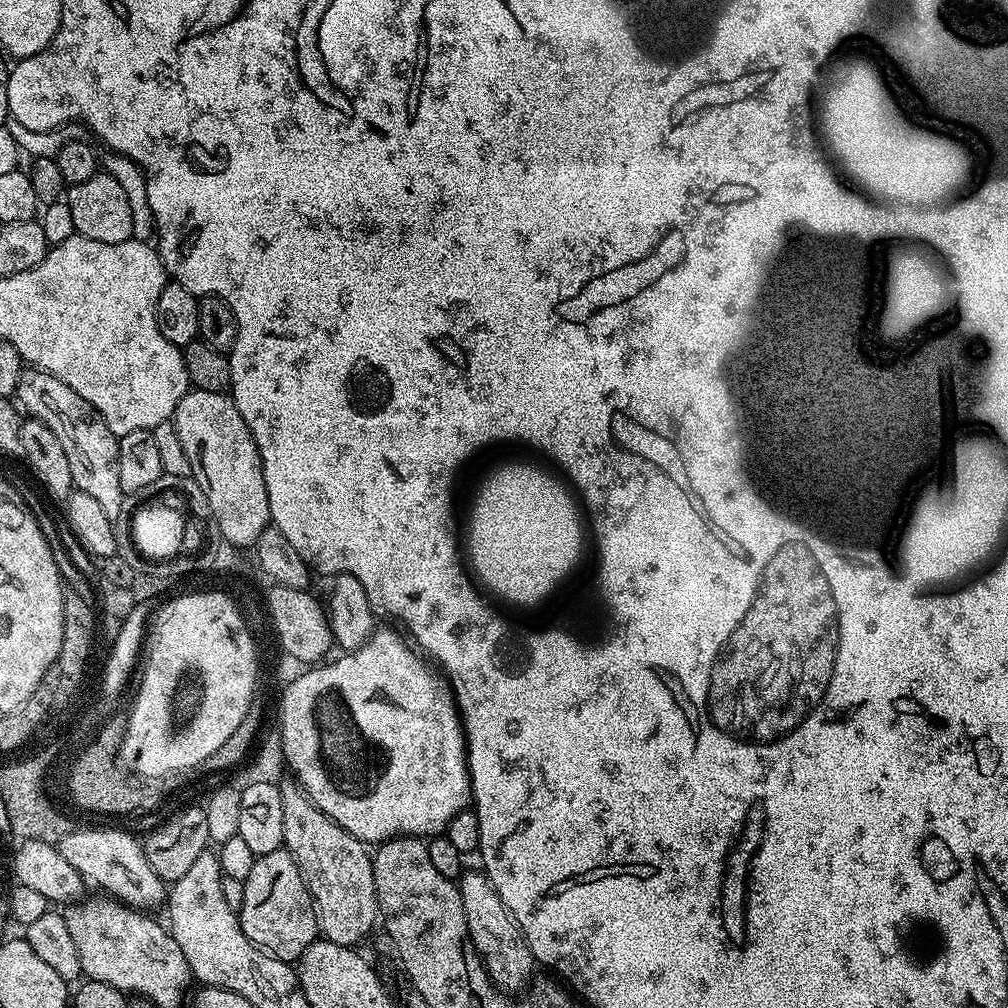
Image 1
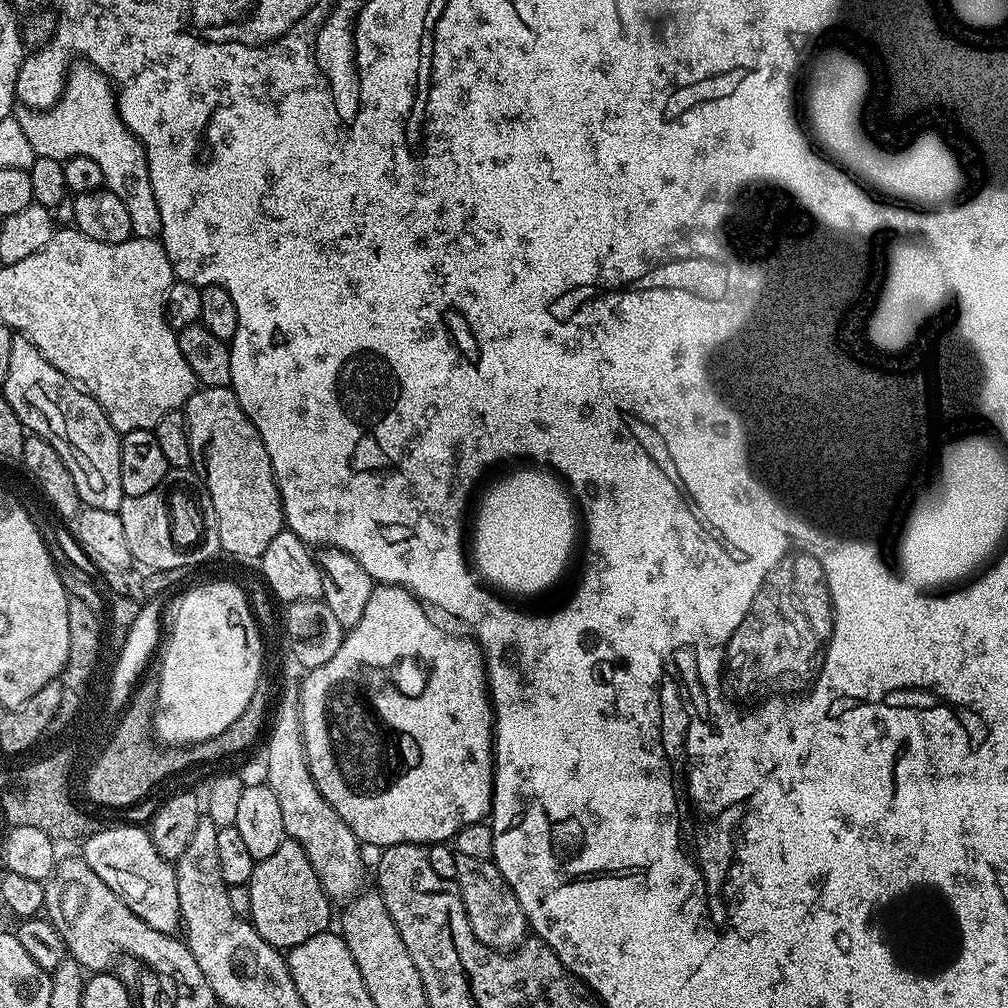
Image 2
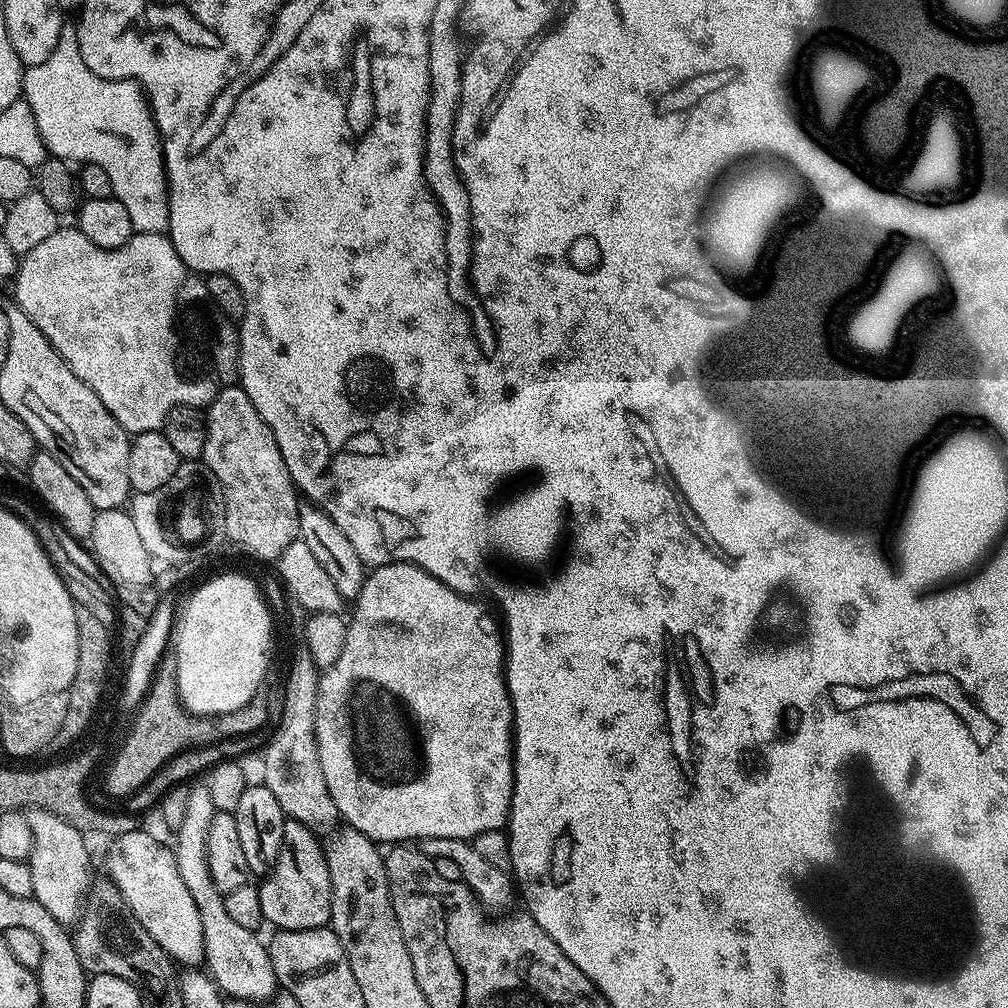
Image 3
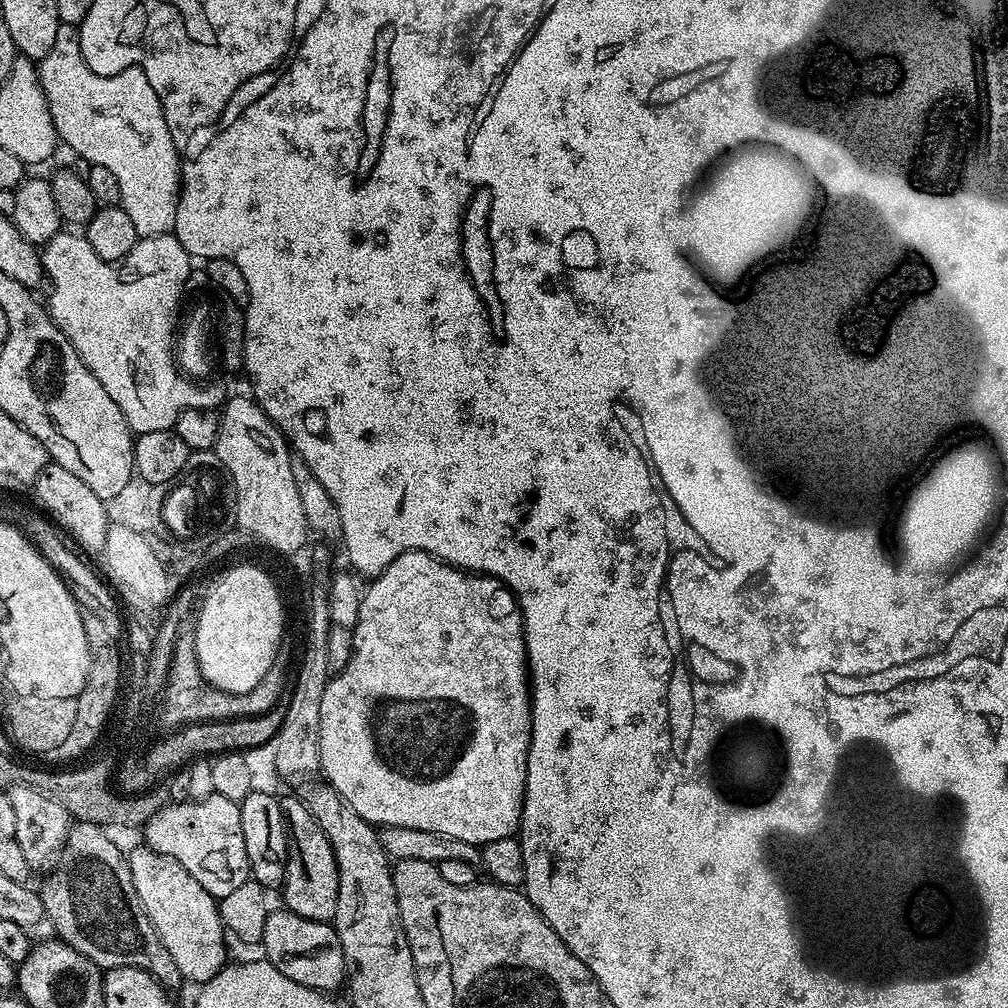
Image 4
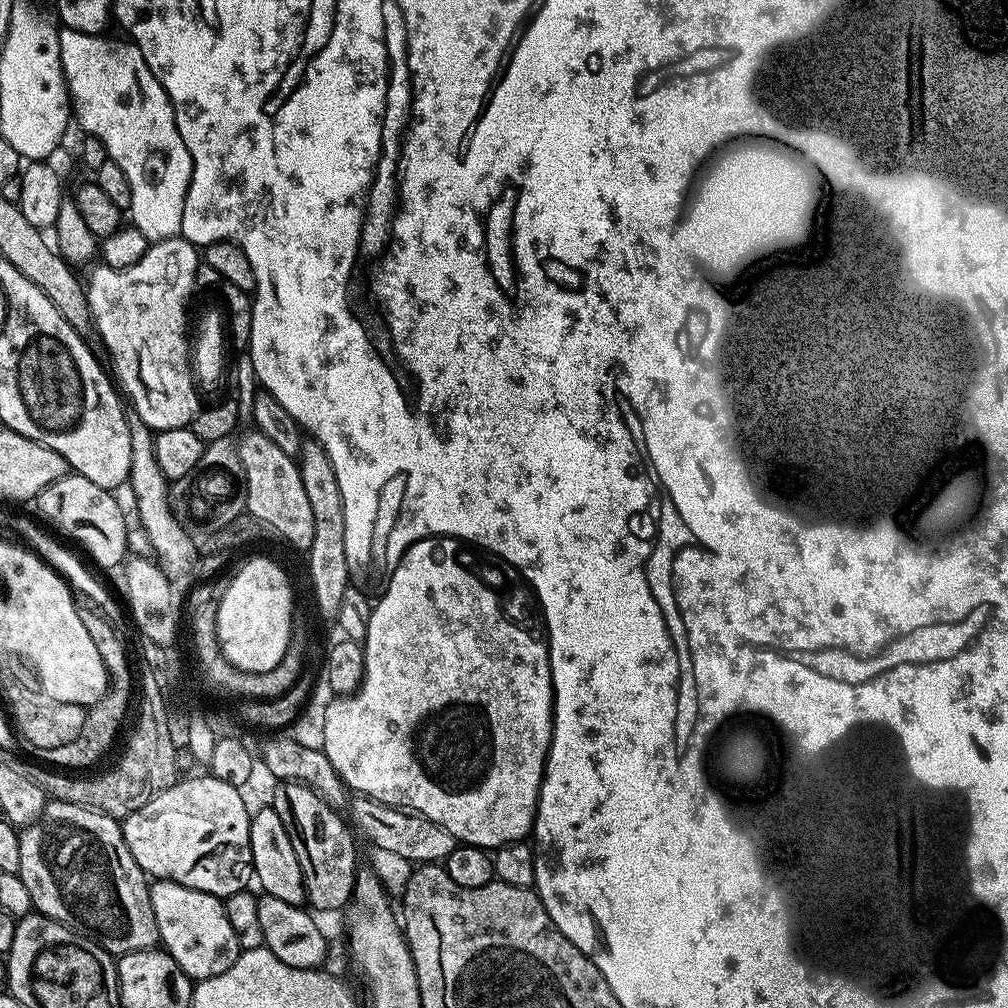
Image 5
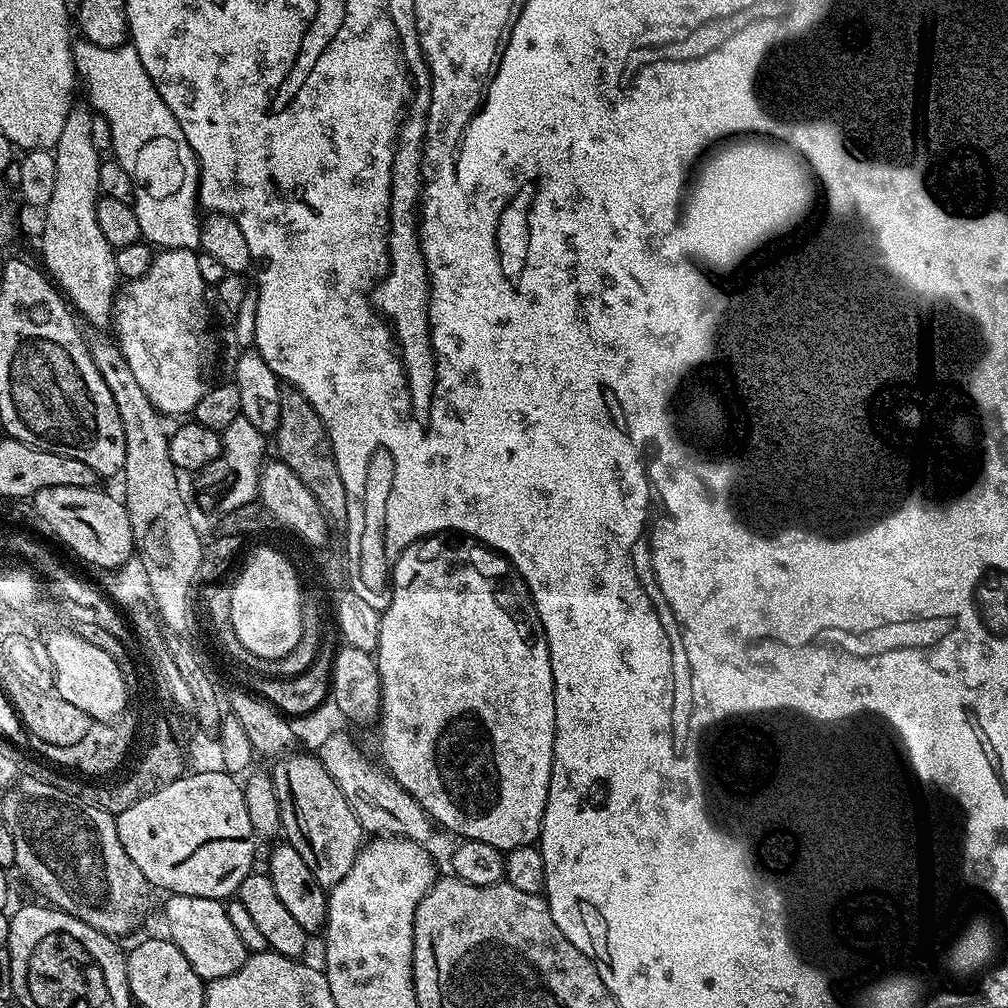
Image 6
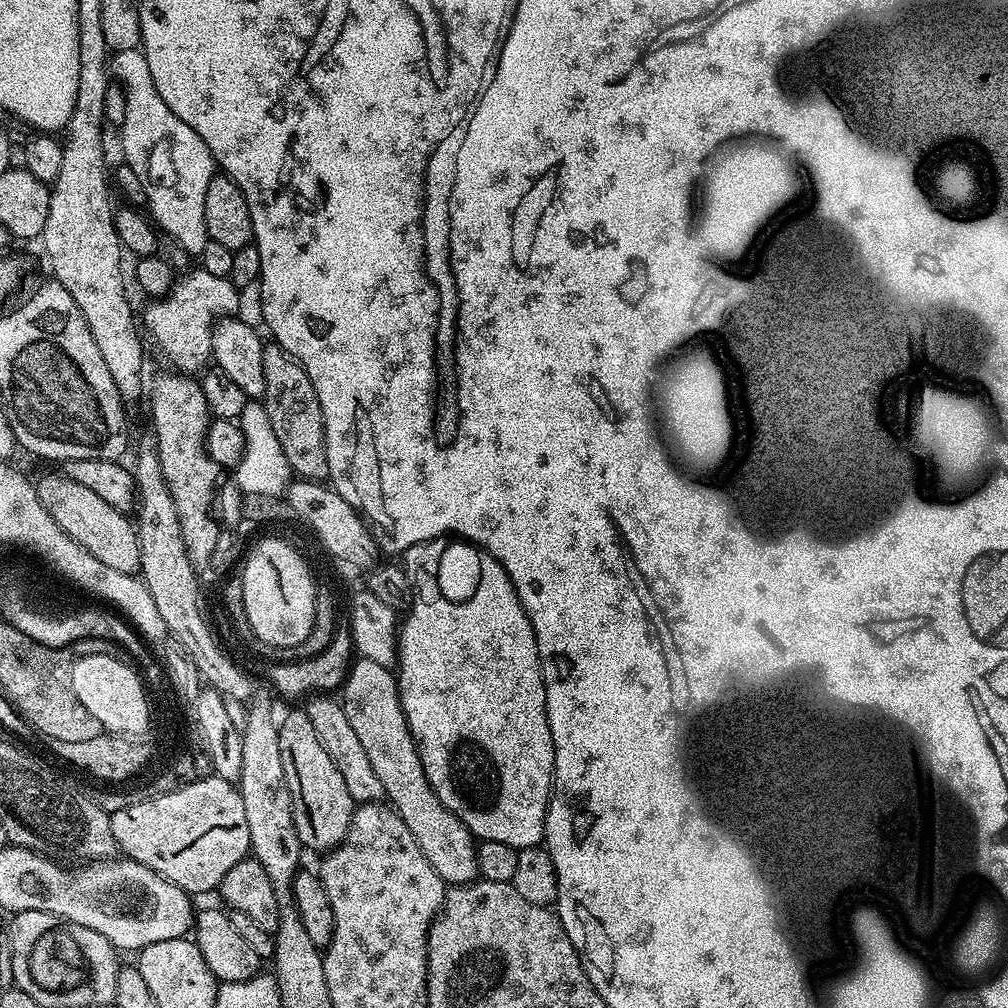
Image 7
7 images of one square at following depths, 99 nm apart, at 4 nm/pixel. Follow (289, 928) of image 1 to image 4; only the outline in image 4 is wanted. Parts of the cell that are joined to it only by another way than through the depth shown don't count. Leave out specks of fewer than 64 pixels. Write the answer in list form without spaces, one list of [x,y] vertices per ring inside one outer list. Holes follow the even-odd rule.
[[[299,795],[279,797],[284,828],[288,831],[288,861],[282,885],[283,907],[302,918],[332,922],[338,910],[338,862],[334,850]]]

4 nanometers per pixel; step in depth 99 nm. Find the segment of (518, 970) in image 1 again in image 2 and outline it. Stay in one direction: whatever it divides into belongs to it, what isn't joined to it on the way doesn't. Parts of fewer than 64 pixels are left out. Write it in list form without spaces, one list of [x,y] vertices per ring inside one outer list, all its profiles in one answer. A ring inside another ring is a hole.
[[[461,852],[456,853],[456,861],[458,874],[455,883],[460,886],[460,895],[464,898],[464,909],[468,915],[470,930],[474,930],[474,938],[502,953],[520,947],[530,932],[528,920],[524,917],[514,890],[506,882],[506,878],[502,878],[498,866],[491,860],[470,858]]]

